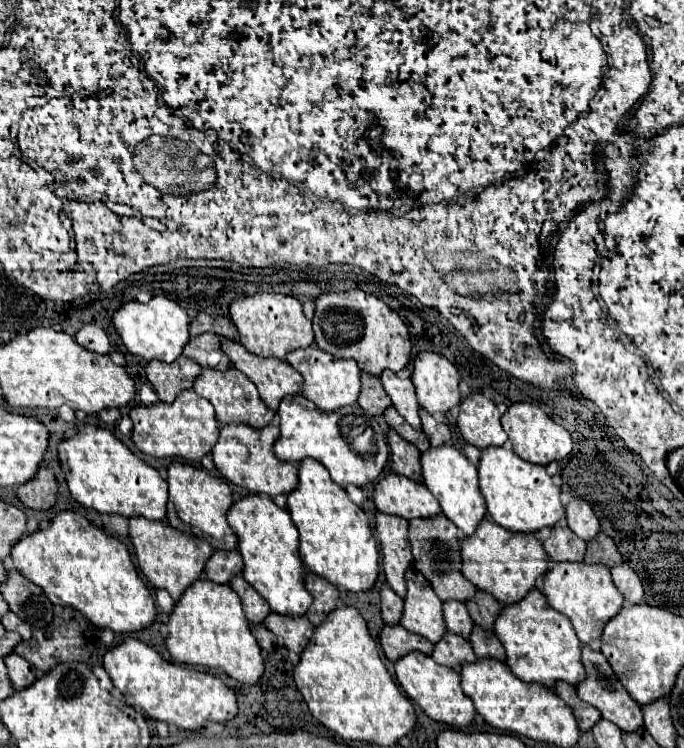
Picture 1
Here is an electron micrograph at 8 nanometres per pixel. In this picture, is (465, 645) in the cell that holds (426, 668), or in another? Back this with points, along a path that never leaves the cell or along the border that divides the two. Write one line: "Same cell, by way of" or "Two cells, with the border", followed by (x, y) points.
Two cells, with the border (431, 655), (431, 658), (433, 658), (433, 660), (437, 664), (440, 664), (441, 666), (448, 666), (449, 668), (454, 668), (456, 671), (458, 671)

